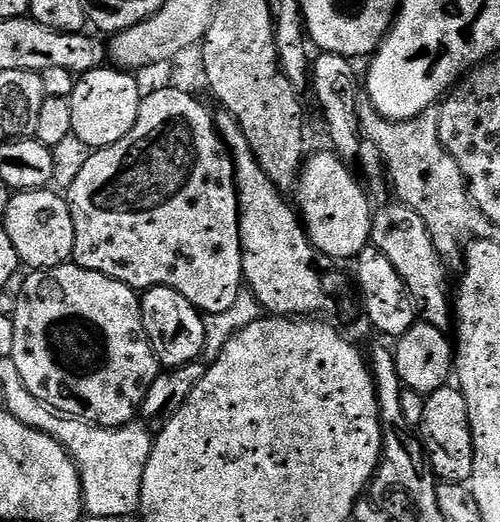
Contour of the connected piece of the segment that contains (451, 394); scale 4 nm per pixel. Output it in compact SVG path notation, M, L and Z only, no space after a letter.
M447 384L425 395L425 400L420 441L435 479L443 483L469 483L474 471L474 441L468 420L468 404L461 390L457 385Z

